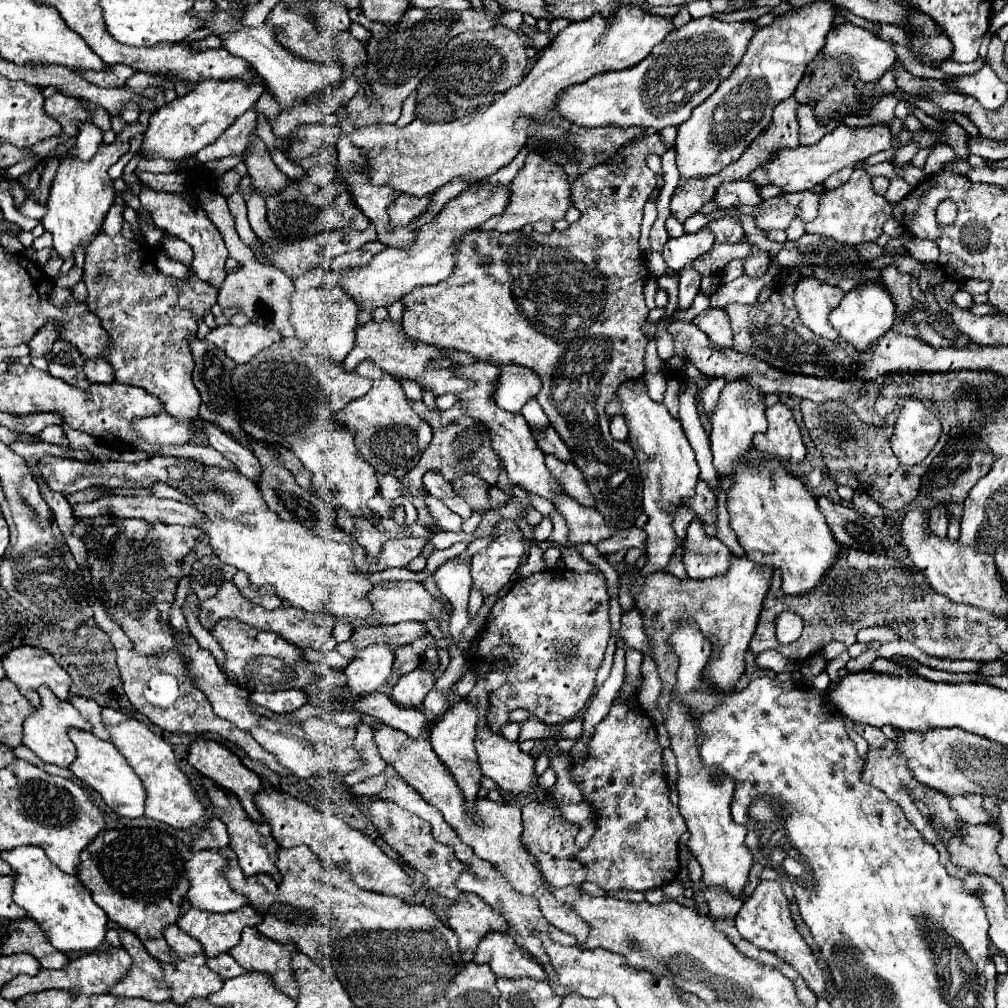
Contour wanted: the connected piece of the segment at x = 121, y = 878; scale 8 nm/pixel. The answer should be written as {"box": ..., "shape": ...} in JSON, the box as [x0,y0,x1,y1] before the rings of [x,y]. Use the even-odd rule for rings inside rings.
{"box":[78,828,190,964],"shape":[[[156,828],[104,830],[80,858],[78,876],[106,916],[120,928],[136,934],[156,960],[176,964],[180,958],[166,944],[164,928],[178,920],[180,904],[190,888],[176,840]]]}

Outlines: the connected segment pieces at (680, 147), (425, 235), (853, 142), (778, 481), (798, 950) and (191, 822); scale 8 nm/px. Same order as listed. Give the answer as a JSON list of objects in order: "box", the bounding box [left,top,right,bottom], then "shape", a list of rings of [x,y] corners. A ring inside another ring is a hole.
[{"box":[674,2,836,178],"shape":[[[812,2],[812,6],[802,6],[778,16],[774,24],[756,32],[740,66],[736,66],[718,86],[716,94],[700,104],[692,112],[692,118],[678,128],[674,148],[682,178],[718,174],[724,166],[742,156],[750,142],[770,124],[774,106],[794,94],[808,62],[824,48],[834,16],[836,6],[832,2]]]},{"box":[322,186,508,310],"shape":[[[508,186],[498,188],[468,188],[458,198],[452,198],[442,212],[430,224],[424,224],[416,234],[416,244],[410,250],[386,248],[372,258],[368,266],[354,268],[350,272],[326,272],[322,286],[342,286],[346,294],[350,294],[360,306],[372,310],[378,306],[388,306],[400,300],[404,294],[412,292],[416,286],[438,284],[452,274],[454,268],[454,246],[460,234],[476,230],[488,218],[500,214],[508,204]]]},{"box":[762,124,892,192],"shape":[[[840,124],[832,134],[826,134],[818,144],[814,146],[796,146],[788,150],[778,150],[768,162],[762,166],[766,170],[766,176],[770,184],[778,186],[782,192],[802,192],[812,190],[816,184],[822,184],[830,174],[854,166],[868,156],[888,150],[892,144],[892,134],[886,124],[874,124],[866,128],[848,128],[846,124]]]},{"box":[728,462,842,596],"shape":[[[766,462],[756,468],[738,466],[734,482],[728,490],[730,528],[746,550],[748,560],[780,568],[782,592],[788,596],[800,596],[820,586],[842,548],[832,538],[816,498],[778,462]]]},{"box":[736,880,828,998],"shape":[[[760,880],[756,890],[752,892],[752,896],[748,900],[744,900],[742,910],[736,914],[736,928],[756,948],[774,952],[778,958],[782,958],[784,962],[794,966],[794,970],[806,980],[806,984],[810,986],[810,990],[814,994],[828,998],[826,996],[826,972],[816,966],[812,950],[802,940],[802,936],[796,932],[792,916],[790,916],[790,902],[784,896],[784,890],[776,880]]]},{"box":[102,708,204,830],"shape":[[[104,708],[102,722],[112,736],[114,746],[120,750],[120,754],[124,754],[128,764],[144,782],[144,788],[148,792],[146,818],[168,824],[178,830],[190,830],[192,826],[196,826],[204,818],[204,804],[200,802],[198,792],[190,784],[188,776],[178,768],[174,748],[162,736],[154,734],[144,722],[130,718],[118,710]]]}]

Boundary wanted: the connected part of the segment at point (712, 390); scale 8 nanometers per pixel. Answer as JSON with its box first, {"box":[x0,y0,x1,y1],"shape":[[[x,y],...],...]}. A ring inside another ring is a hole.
{"box":[698,378,726,420],"shape":[[[714,378],[714,380],[708,384],[708,388],[706,388],[704,392],[700,392],[700,396],[698,396],[698,402],[700,402],[702,410],[704,410],[704,416],[708,416],[708,420],[712,418],[714,406],[716,406],[716,402],[718,402],[718,396],[720,396],[724,384],[726,384],[724,378]]]}

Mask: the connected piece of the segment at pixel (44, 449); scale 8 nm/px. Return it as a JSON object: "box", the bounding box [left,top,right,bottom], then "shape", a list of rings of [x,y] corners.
{"box":[9,441,72,459],"shape":[[[15,441],[9,447],[14,453],[24,459],[28,459],[29,457],[40,458],[46,456],[46,454],[54,454],[54,456],[66,458],[66,456],[72,454],[72,448],[68,448],[68,446],[56,446],[56,444],[44,444],[44,442],[30,444],[23,441]]]}

